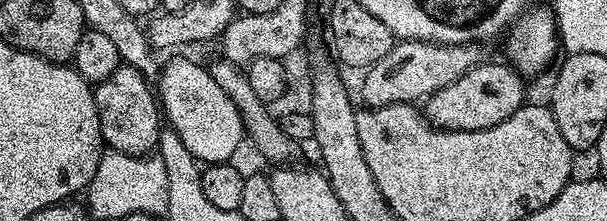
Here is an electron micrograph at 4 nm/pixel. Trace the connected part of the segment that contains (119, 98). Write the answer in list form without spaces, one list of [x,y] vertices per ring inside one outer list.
[[[119,64],[108,80],[93,87],[94,103],[103,143],[125,154],[146,156],[157,147],[160,137],[160,106],[151,83],[136,68]]]

